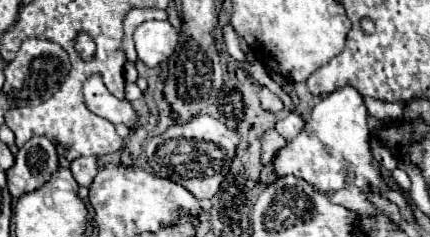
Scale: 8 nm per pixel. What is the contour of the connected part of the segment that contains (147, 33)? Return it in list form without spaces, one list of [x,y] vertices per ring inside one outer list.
[[[145,21],[135,29],[135,47],[147,67],[159,67],[173,55],[179,31],[169,21]]]

